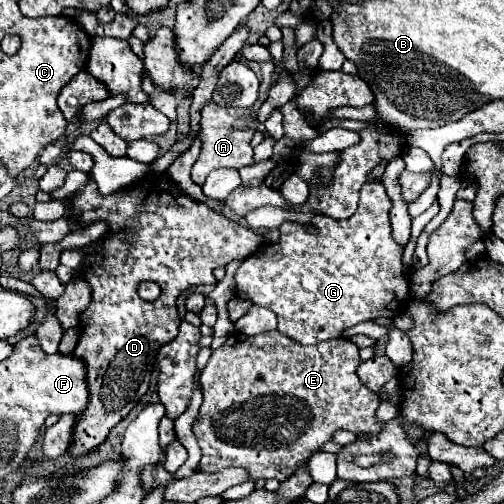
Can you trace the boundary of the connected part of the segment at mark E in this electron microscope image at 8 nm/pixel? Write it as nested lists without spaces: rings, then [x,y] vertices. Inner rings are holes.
[[[278,330],[258,336],[246,336],[240,332],[230,334],[226,342],[212,352],[200,374],[200,382],[204,384],[204,402],[192,428],[202,448],[198,470],[218,472],[228,466],[240,466],[250,472],[254,482],[260,478],[276,478],[282,482],[294,474],[300,462],[308,460],[310,454],[318,452],[322,444],[330,442],[336,430],[350,430],[356,436],[366,436],[382,430],[384,424],[376,420],[380,396],[360,382],[356,374],[358,364],[358,346],[346,338],[304,346],[280,334]]]

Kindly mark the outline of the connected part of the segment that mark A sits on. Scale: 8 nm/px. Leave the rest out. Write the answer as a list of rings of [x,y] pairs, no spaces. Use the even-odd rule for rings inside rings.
[[[214,102],[206,104],[200,112],[202,120],[202,152],[192,166],[192,182],[202,186],[206,176],[216,168],[242,168],[252,164],[252,146],[250,140],[254,136],[254,126],[244,126],[240,130],[234,128],[234,120],[240,118],[240,114],[232,114],[232,106],[216,106]]]

